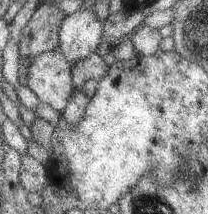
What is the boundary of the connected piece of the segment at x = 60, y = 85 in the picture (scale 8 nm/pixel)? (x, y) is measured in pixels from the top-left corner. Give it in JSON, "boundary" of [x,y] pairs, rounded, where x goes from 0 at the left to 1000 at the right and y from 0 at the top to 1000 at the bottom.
{"boundary":[[[284,220],[216,243],[144,290],[120,332],[120,388],[226,477],[298,528],[365,449],[341,280]]]}

